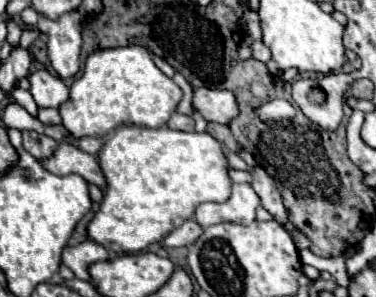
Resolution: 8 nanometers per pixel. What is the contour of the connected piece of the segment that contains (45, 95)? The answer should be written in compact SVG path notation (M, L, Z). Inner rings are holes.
M38 69L28 75L30 93L38 107L60 107L68 99L68 87L60 77L50 75L46 69Z

